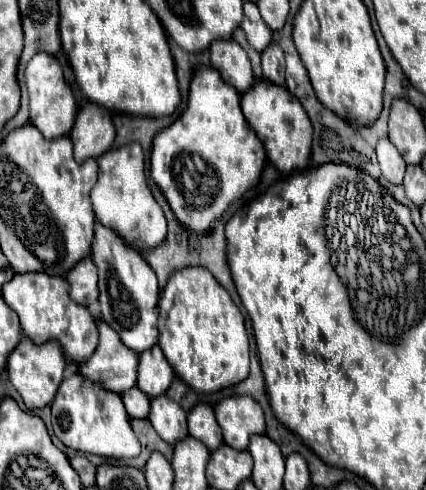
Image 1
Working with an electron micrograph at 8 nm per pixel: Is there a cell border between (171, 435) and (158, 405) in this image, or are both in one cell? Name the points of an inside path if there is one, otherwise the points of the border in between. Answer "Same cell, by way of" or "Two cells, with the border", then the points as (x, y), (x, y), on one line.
Same cell, by way of (166, 430)

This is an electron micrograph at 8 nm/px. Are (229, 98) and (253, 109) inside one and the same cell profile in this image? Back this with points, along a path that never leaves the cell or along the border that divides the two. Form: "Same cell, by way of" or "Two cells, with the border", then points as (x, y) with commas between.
Two cells, with the border (240, 93), (243, 114), (251, 128), (257, 133), (259, 140), (263, 143), (267, 162)

